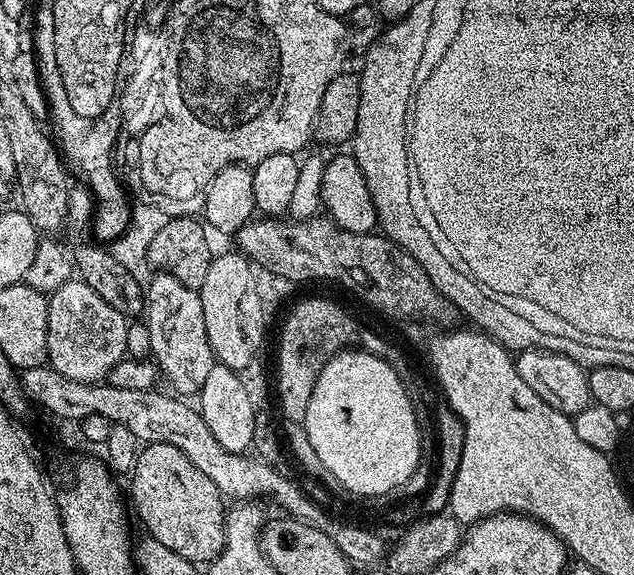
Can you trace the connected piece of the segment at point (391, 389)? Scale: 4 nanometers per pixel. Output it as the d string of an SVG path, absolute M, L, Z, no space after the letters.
M343 349L338 354L334 354L323 365L322 371L318 375L315 387L311 391L311 397L307 401L307 409L304 414L304 426L306 429L305 438L312 441L312 449L316 449L316 454L324 461L329 478L339 483L346 491L351 491L354 495L367 495L373 497L375 495L383 495L392 489L396 489L396 485L404 485L404 481L408 481L408 477L412 477L414 470L418 468L418 460L423 458L422 454L422 434L418 431L418 411L416 410L415 400L410 398L410 392L406 390L405 383L396 373L396 369L392 369L392 365L388 361L384 361L380 357L376 357L372 353L361 349Z

